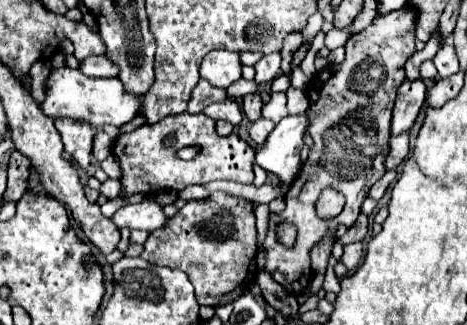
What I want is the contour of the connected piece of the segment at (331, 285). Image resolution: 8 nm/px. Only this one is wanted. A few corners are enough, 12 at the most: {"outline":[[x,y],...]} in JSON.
{"outline":[[327,268],[323,290],[339,292],[339,278],[333,268]]}

